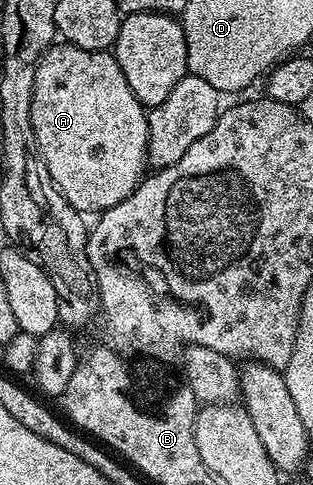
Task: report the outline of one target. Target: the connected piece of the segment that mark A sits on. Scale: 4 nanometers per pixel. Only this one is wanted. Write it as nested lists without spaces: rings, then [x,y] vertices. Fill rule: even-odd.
[[[66,41],[56,42],[39,58],[33,81],[31,112],[33,113],[33,133],[37,137],[41,157],[49,169],[49,177],[53,177],[56,189],[63,194],[65,201],[69,201],[69,205],[73,205],[73,209],[77,209],[80,213],[88,213],[87,211],[102,213],[108,211],[113,205],[125,201],[125,197],[134,193],[145,175],[147,138],[149,137],[148,108],[144,107],[141,101],[137,101],[137,97],[133,97],[133,89],[129,89],[129,81],[125,81],[125,73],[121,73],[121,65],[117,65],[111,51],[86,51],[80,47],[74,47],[72,43]]]

